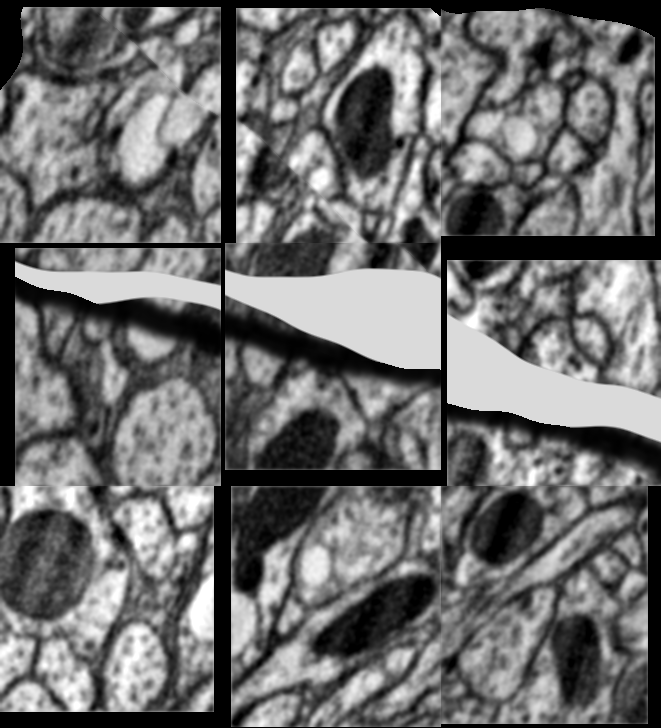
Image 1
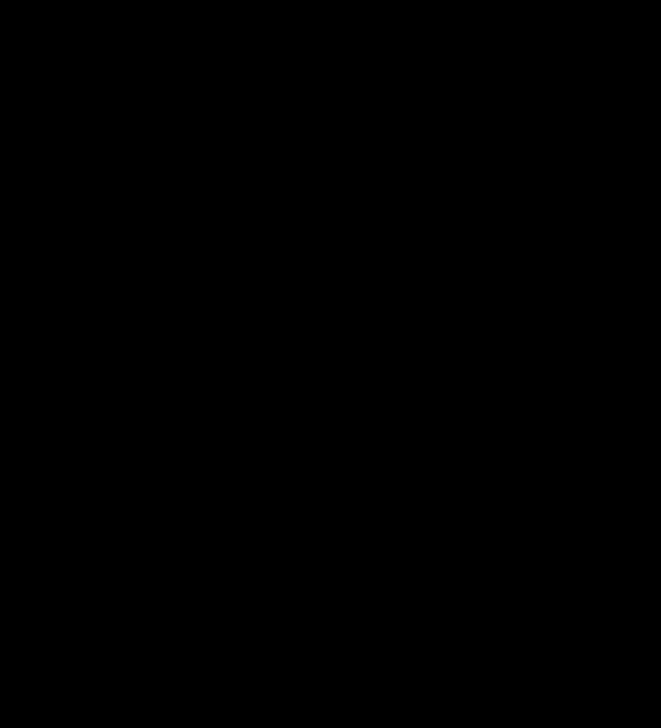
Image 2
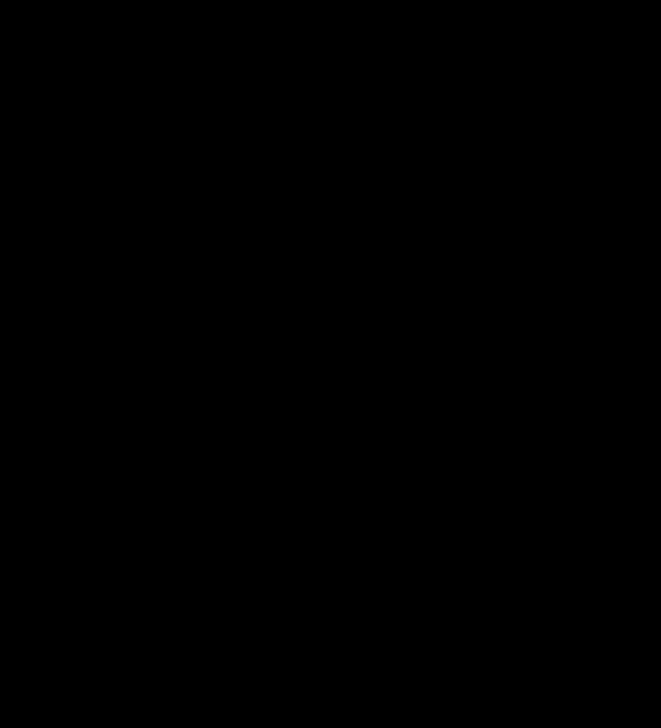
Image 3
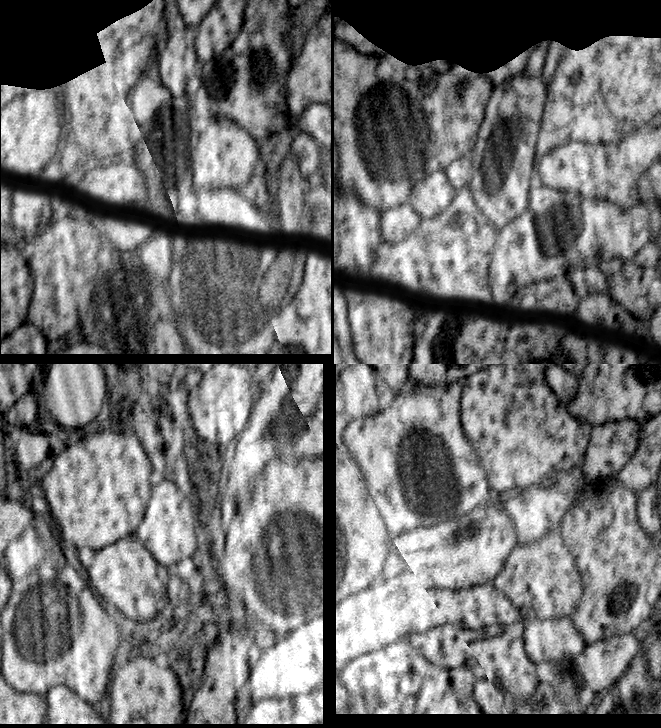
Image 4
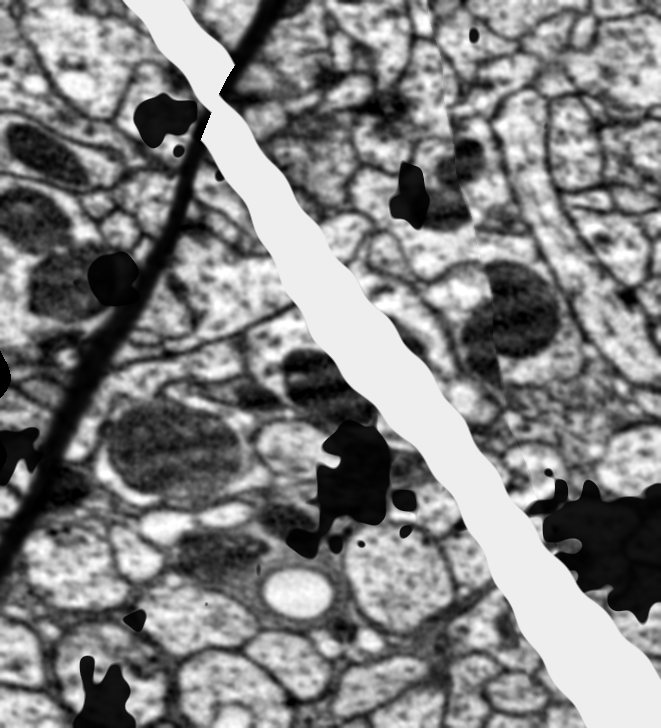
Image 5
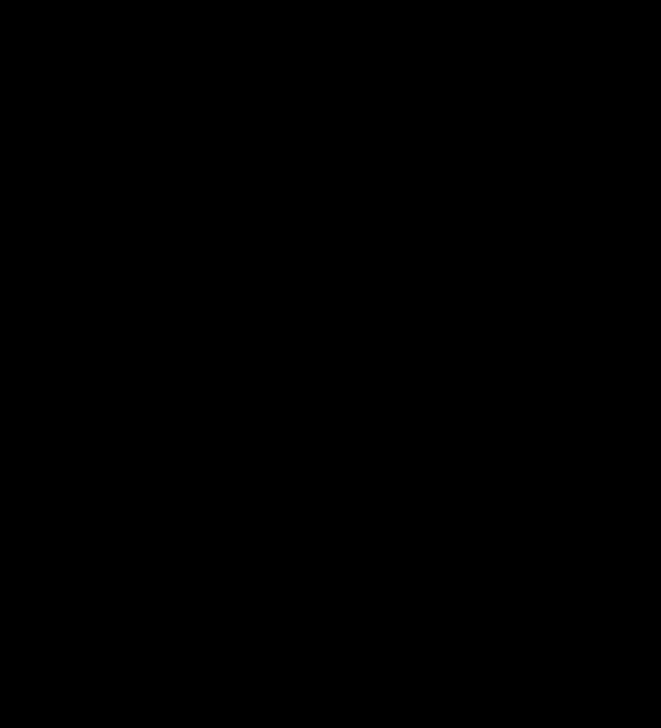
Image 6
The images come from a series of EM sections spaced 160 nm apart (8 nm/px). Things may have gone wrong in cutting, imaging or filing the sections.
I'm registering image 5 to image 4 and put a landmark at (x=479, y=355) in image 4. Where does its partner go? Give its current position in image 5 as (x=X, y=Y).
(x=319, y=155)

